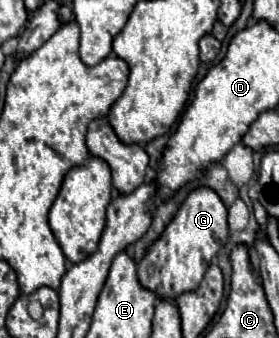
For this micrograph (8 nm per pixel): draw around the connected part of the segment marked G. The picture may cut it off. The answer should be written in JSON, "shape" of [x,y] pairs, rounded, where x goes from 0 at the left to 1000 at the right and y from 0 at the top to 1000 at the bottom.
{"shape":[[[710,556],[674,574],[638,615],[624,651],[595,669],[581,698],[530,734],[530,751],[495,781],[495,834],[509,852],[552,864],[581,888],[624,888],[652,864],[710,852],[753,769],[817,710],[817,621],[753,556]]]}

